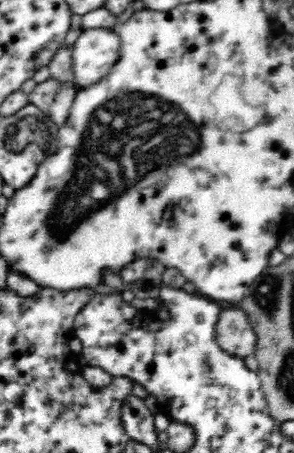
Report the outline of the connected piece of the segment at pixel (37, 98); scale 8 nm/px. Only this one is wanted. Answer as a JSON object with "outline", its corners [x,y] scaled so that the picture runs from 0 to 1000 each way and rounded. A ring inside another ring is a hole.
{"outline":[[[167,172],[116,192],[95,208],[95,223],[146,243],[204,280],[228,263],[255,205],[241,190],[214,190]]]}

